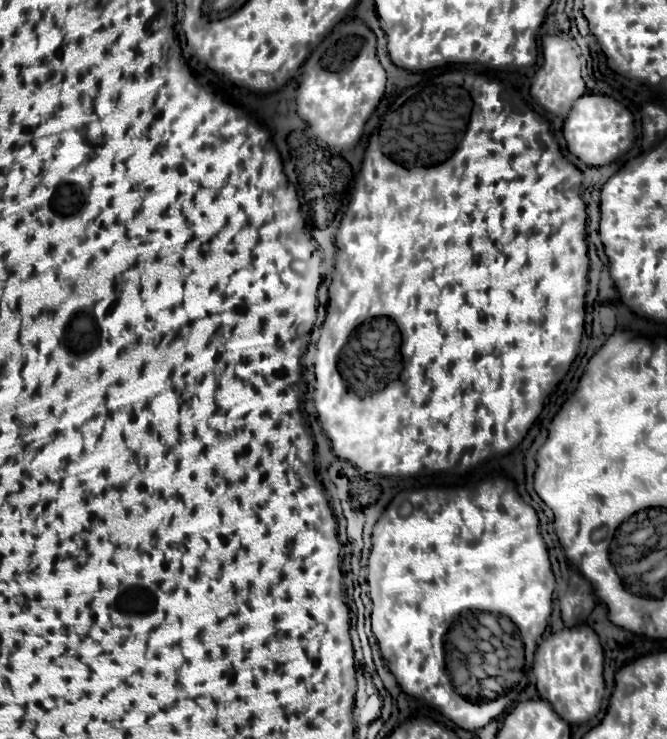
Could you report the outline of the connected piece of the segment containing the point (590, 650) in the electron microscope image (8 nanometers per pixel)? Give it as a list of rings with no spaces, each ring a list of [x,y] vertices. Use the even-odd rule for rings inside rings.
[[[577,625],[551,633],[541,641],[535,653],[533,673],[541,699],[549,701],[555,713],[567,723],[585,723],[601,709],[605,681],[603,681],[603,649],[597,633],[589,625]]]

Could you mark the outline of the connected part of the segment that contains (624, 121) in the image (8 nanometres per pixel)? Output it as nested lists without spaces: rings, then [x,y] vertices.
[[[583,95],[575,101],[573,109],[569,111],[569,115],[565,119],[563,137],[567,141],[567,149],[583,163],[593,165],[593,167],[609,165],[631,149],[633,139],[635,139],[633,117],[627,107],[623,107],[619,101],[615,101],[611,97]]]

